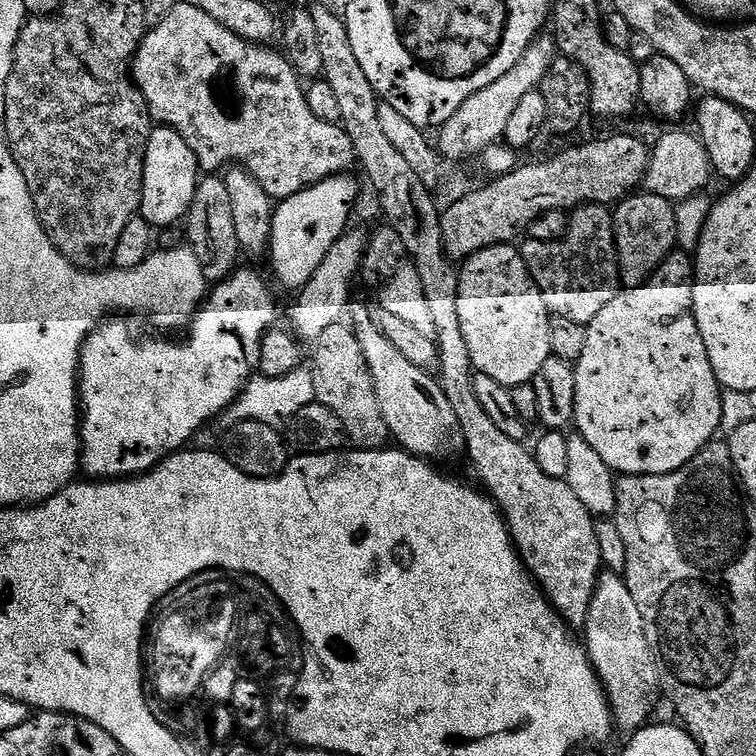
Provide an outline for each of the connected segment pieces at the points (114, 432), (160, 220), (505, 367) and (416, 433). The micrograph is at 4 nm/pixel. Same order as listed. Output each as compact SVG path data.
M237 270L228 277L227 280L219 281L211 289L210 295L205 299L202 307L190 321L187 329L188 341L185 344L167 344L164 340L159 340L156 336L143 336L128 318L110 318L101 323L99 328L94 329L88 336L84 349L80 352L80 371L78 373L78 395L80 397L80 407L82 409L82 419L80 421L80 468L85 477L96 482L106 480L122 480L133 476L143 476L145 472L157 468L167 456L181 451L196 436L196 431L203 424L211 422L215 416L220 416L231 409L233 402L244 392L244 387L248 381L257 375L260 366L260 351L262 350L262 338L277 323L276 304L268 297L268 284L256 272L243 272Z
M153 127L146 146L142 202L138 214L156 230L179 225L188 215L201 179L196 155L186 142L182 142L182 136L172 128Z
M495 244L483 248L463 261L459 274L458 319L462 321L462 335L470 350L473 369L486 374L486 378L494 378L494 382L502 382L502 386L507 388L531 385L538 370L542 370L542 366L553 359L550 350L552 316L534 278L528 273L521 249L512 244Z
M353 307L350 312L350 324L358 338L358 346L362 346L362 354L366 354L366 366L370 366L370 378L374 378L374 394L378 394L378 407L382 409L382 418L386 418L389 437L403 451L409 452L411 456L419 456L421 460L440 462L436 460L463 457L466 452L464 431L450 407L450 398L446 398L446 394L440 389L439 379L426 374L426 370L418 370L418 366L406 362L406 358L402 358L402 353L394 346L394 342L390 342L390 338L386 338L384 331L378 327L377 317L372 317L364 308L355 308Z

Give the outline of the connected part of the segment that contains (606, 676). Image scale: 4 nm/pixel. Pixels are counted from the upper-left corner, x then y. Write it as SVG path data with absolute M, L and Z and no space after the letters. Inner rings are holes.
M603 571L599 578L599 586L595 590L594 598L591 599L590 613L584 627L584 645L588 657L592 662L597 676L604 688L605 696L608 698L609 707L612 710L613 723L622 726L628 734L637 729L645 727L657 704L658 698L662 696L662 685L658 674L657 663L654 662L653 651L646 639L645 623L635 599L631 597L629 586L621 575L612 571Z

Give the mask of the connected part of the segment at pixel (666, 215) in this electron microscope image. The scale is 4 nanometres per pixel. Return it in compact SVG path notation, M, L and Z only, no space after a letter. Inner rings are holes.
M647 190L629 195L615 205L617 258L620 262L620 279L625 289L649 283L664 259L677 247L676 207L673 201Z

